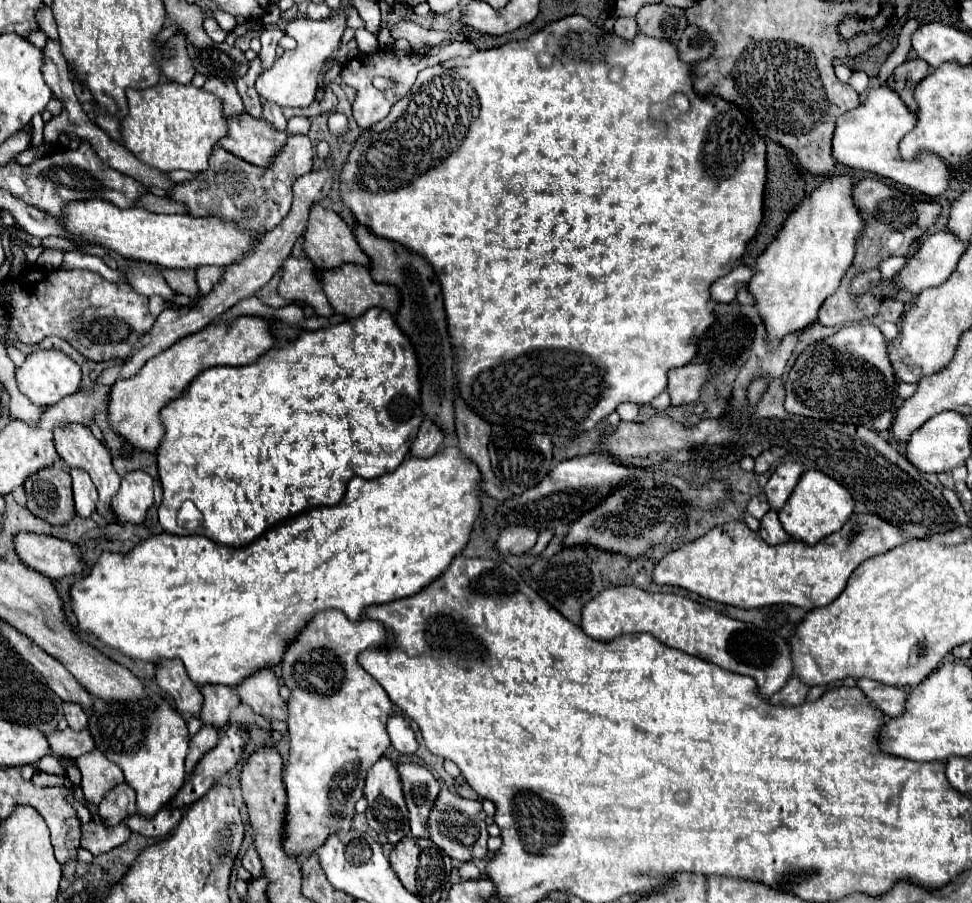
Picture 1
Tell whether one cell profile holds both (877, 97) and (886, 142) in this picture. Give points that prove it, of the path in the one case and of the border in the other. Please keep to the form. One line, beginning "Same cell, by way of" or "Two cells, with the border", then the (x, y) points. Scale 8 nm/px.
Same cell, by way of (874, 121)

